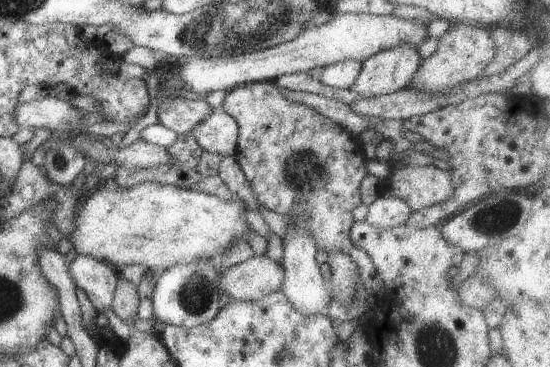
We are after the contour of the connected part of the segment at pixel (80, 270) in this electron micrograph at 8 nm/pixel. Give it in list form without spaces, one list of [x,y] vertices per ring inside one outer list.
[[[77,255],[69,267],[70,276],[76,285],[85,291],[97,314],[104,313],[105,309],[111,310],[120,277],[118,269],[108,261],[93,259],[91,255]]]

